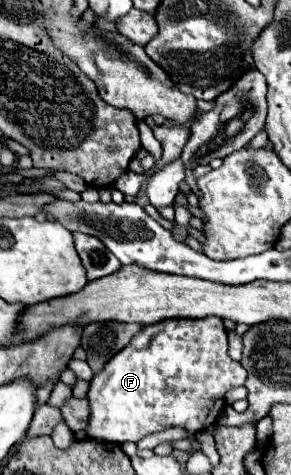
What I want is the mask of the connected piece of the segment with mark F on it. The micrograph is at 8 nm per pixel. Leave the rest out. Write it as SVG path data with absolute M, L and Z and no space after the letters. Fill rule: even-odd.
M207 316L201 320L163 320L145 326L141 334L149 334L149 340L137 338L117 352L105 364L105 368L93 376L91 388L87 392L91 408L87 424L89 438L125 444L139 442L141 438L163 432L171 426L183 426L191 432L201 432L217 422L219 410L225 406L225 392L233 386L241 386L247 378L245 368L239 362L233 362L227 354L227 332L223 320L217 316Z

